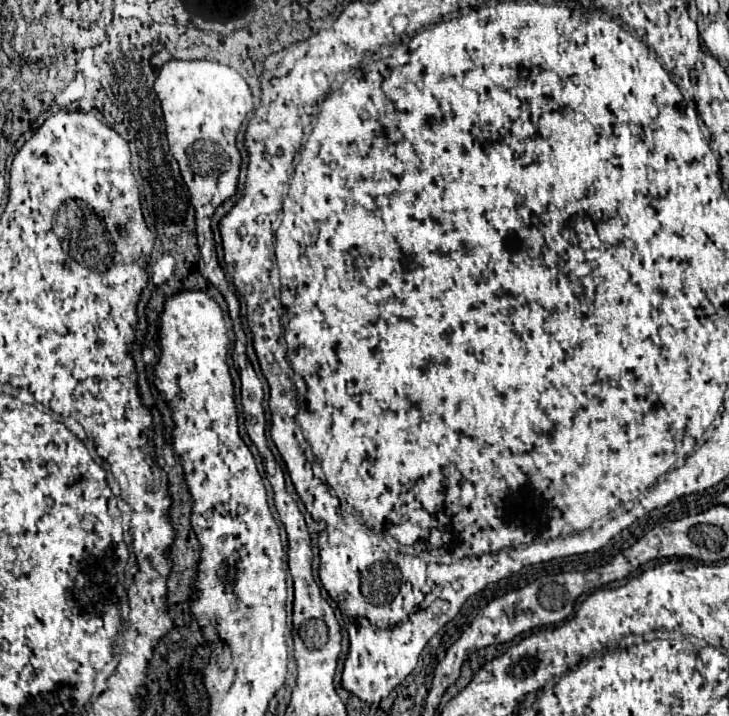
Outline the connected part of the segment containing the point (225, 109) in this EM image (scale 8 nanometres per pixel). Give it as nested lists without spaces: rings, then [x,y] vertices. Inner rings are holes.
[[[167,61],[155,81],[155,93],[161,101],[163,117],[165,117],[165,133],[169,139],[169,147],[173,157],[181,167],[181,175],[191,195],[191,205],[195,207],[195,221],[199,231],[203,233],[205,225],[211,225],[211,217],[215,209],[237,191],[237,177],[241,169],[241,155],[235,147],[235,135],[245,119],[245,115],[253,109],[251,89],[247,87],[245,79],[231,67],[215,63],[215,61]]]

